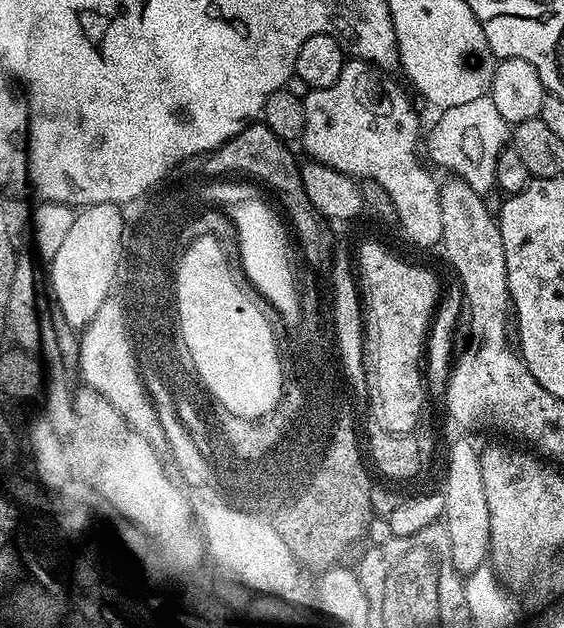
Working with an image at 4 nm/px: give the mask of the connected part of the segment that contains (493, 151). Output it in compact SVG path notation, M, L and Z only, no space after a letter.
M485 94L463 106L443 109L432 133L427 133L428 152L436 164L449 168L469 188L487 194L496 184L496 161L510 140L510 125L498 114L491 95Z

